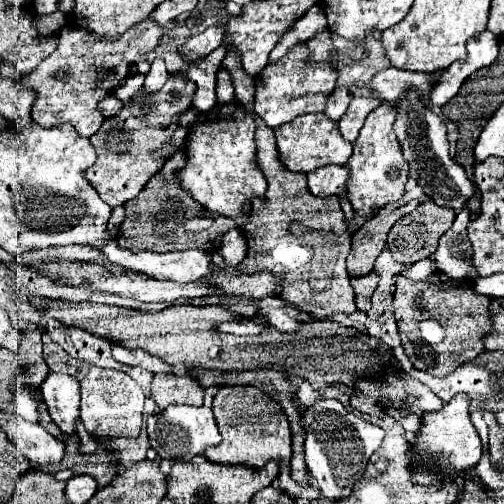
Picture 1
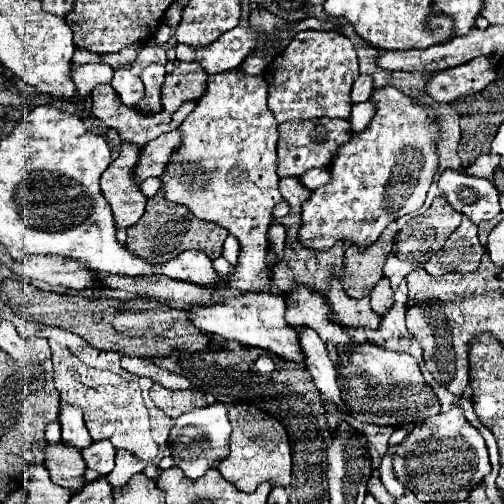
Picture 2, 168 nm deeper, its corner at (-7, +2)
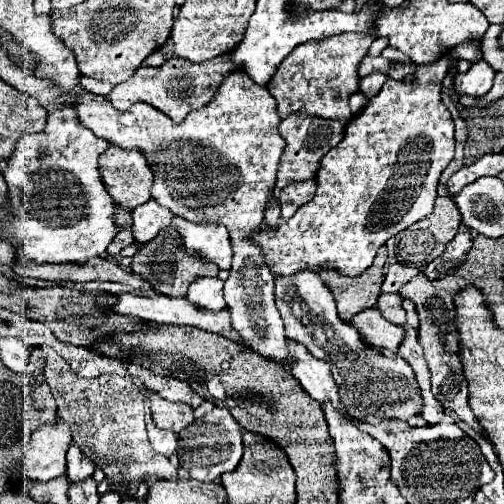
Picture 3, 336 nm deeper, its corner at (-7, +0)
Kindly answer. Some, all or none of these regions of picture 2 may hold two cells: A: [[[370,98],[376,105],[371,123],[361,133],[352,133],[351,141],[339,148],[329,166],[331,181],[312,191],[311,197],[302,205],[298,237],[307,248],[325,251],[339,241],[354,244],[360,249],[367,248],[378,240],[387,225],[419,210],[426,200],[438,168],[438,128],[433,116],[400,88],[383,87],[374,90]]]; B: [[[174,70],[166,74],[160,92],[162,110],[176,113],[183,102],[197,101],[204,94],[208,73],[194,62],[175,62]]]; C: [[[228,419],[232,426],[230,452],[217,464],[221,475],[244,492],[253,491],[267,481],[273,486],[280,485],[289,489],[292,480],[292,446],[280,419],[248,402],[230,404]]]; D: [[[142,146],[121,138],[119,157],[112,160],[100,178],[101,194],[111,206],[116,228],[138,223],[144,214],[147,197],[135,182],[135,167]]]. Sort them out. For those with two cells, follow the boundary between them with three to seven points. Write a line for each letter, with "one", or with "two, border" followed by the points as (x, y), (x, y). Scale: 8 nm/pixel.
A: one
B: one
C: one
D: one

